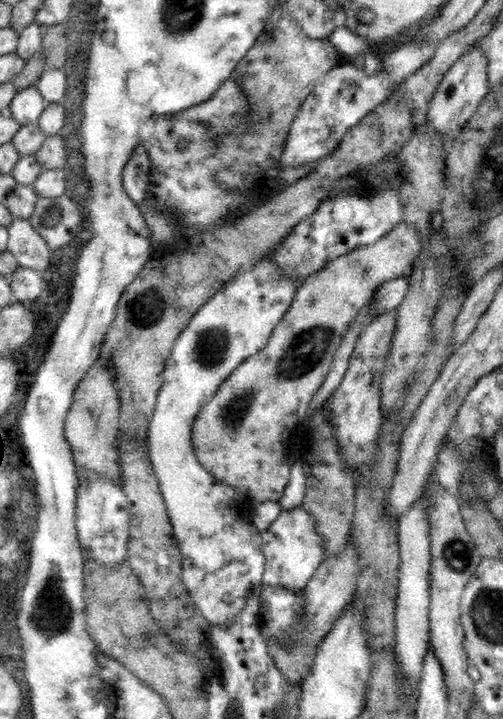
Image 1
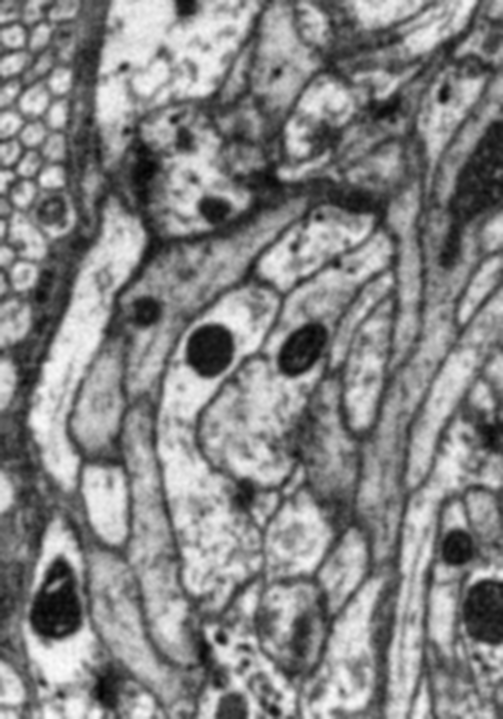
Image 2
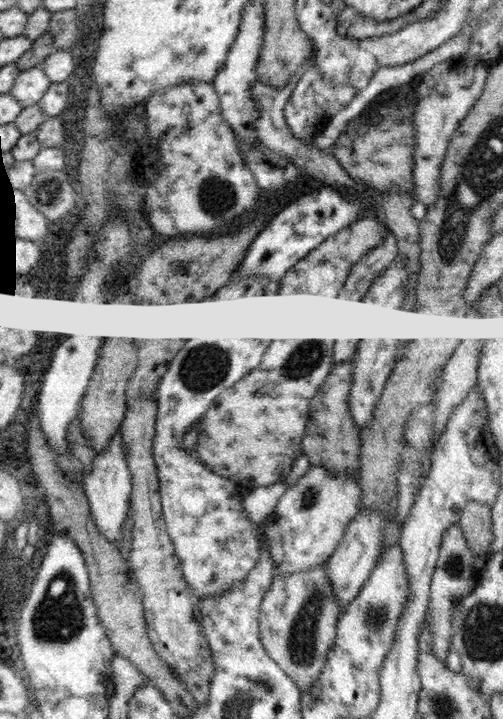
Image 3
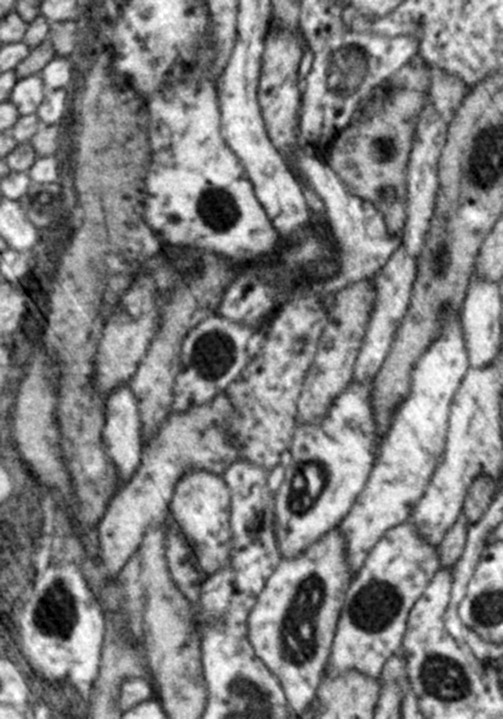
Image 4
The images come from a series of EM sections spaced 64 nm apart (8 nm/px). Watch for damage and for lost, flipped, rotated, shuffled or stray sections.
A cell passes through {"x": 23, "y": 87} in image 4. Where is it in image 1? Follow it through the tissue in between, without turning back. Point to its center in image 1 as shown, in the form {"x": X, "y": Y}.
{"x": 27, "y": 107}

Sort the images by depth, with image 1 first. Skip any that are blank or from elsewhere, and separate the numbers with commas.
1, 2, 3, 4

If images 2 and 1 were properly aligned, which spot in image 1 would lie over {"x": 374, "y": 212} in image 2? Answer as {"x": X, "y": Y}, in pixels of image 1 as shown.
{"x": 385, "y": 209}

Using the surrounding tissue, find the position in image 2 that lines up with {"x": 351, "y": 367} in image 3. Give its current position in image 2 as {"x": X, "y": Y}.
{"x": 349, "y": 358}

